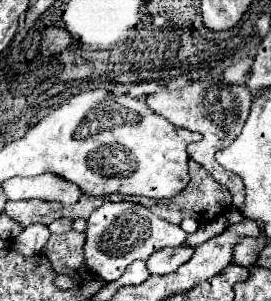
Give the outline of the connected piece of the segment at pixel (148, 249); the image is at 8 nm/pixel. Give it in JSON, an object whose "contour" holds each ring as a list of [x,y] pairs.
{"contour":[[[105,202],[97,208],[85,230],[85,264],[105,282],[115,282],[133,260],[147,260],[153,252],[167,246],[183,246],[187,234],[171,222],[157,218],[149,208],[135,202]]]}

